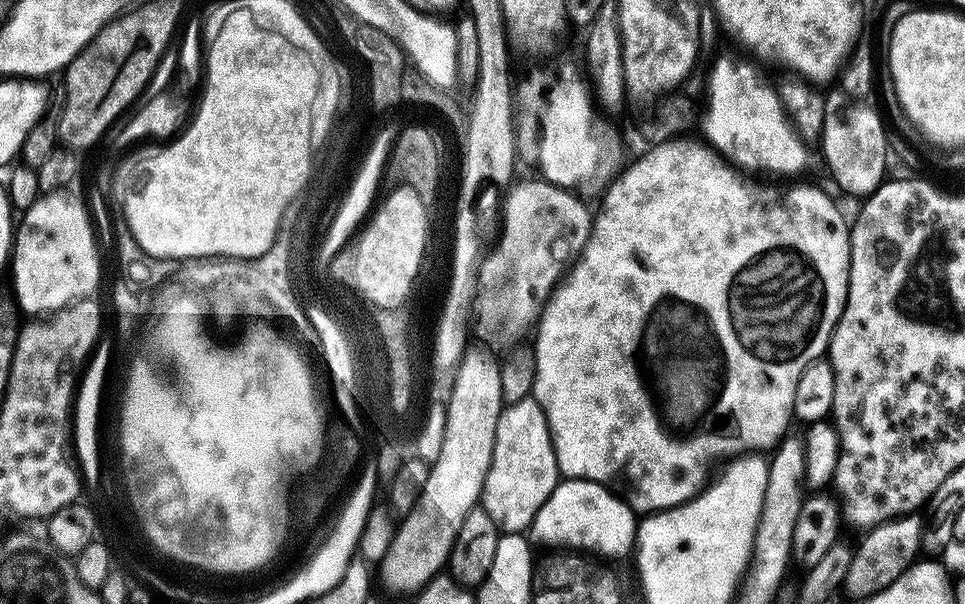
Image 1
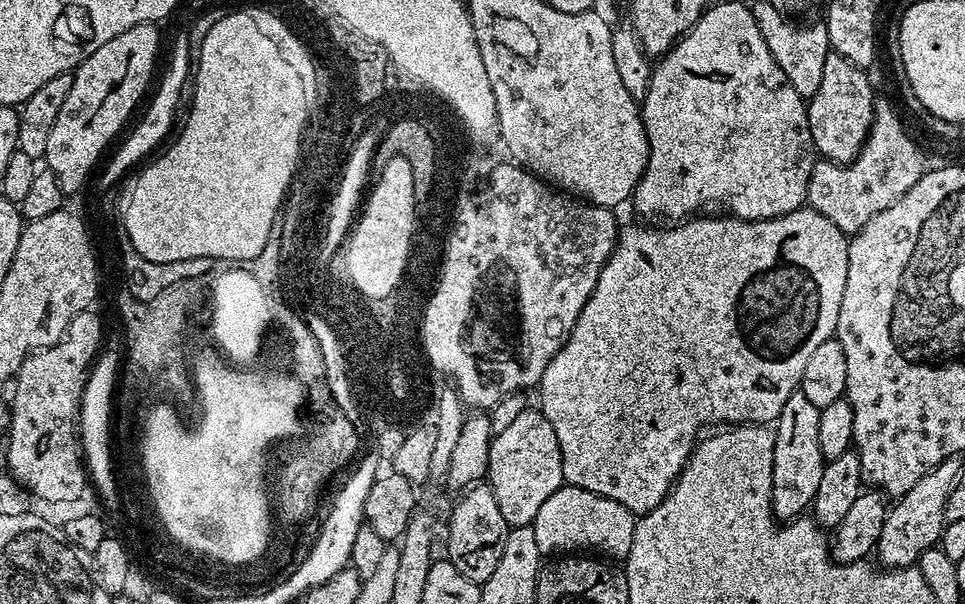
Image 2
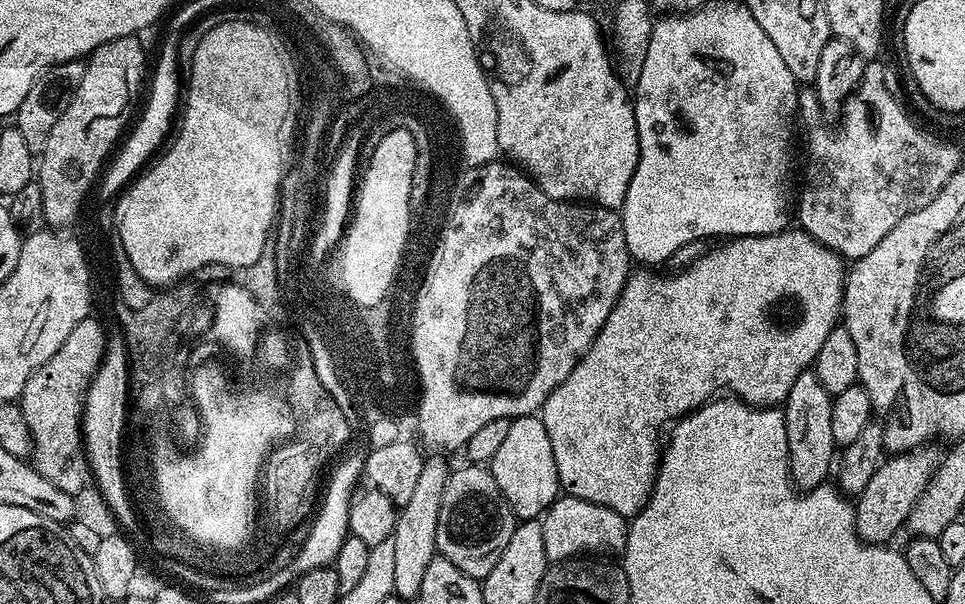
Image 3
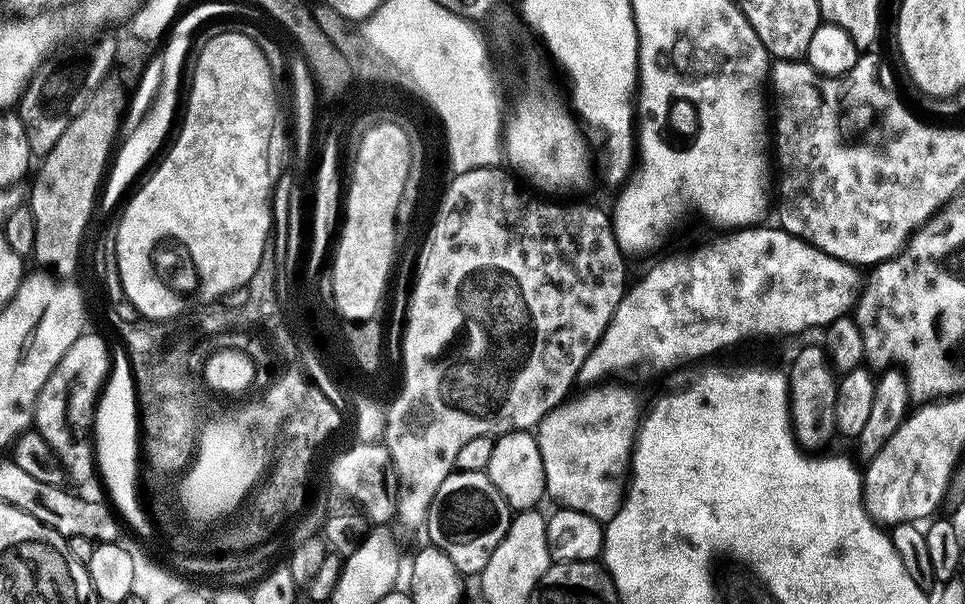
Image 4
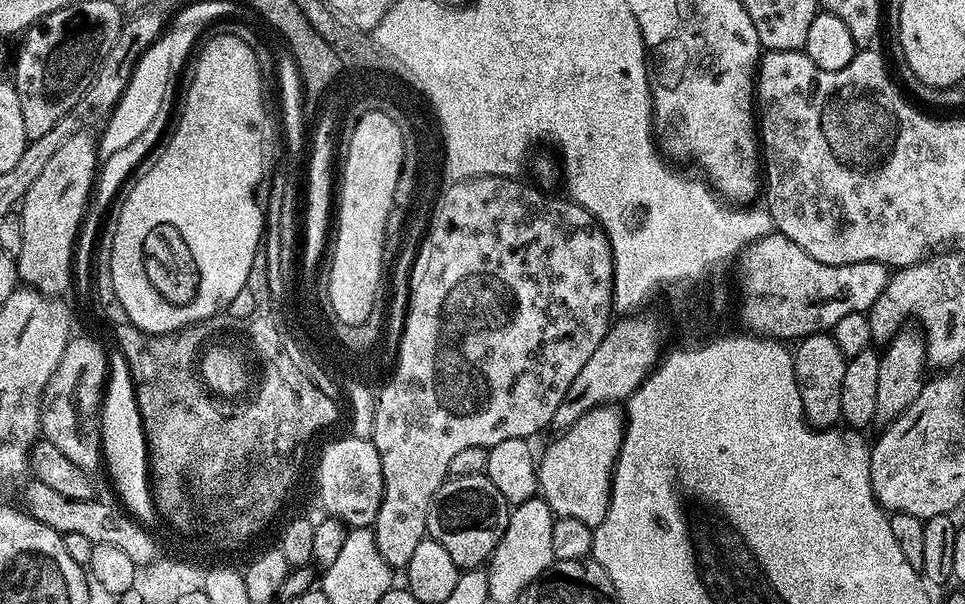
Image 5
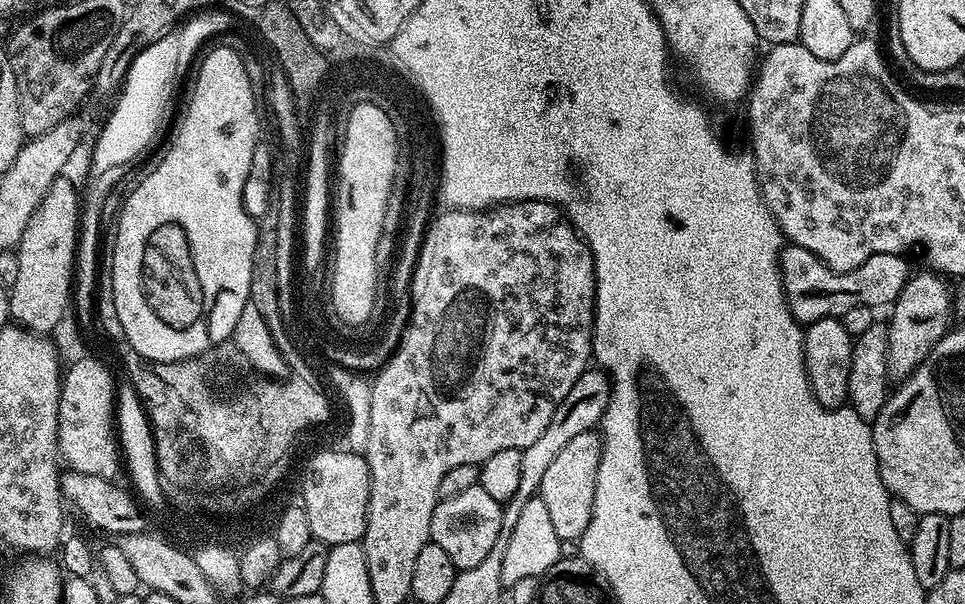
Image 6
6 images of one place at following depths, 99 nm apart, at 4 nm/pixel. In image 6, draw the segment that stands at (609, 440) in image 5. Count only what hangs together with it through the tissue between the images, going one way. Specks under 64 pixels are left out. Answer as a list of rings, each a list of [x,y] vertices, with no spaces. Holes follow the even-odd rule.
[[[595,431],[583,432],[575,436],[546,469],[546,474],[540,483],[538,498],[546,502],[546,510],[554,525],[554,534],[558,534],[561,542],[579,541],[588,529],[594,506],[598,462],[602,458],[603,449],[601,437]]]

